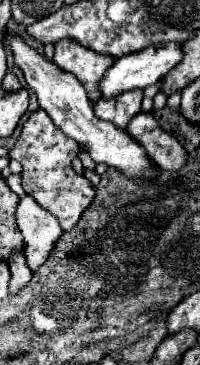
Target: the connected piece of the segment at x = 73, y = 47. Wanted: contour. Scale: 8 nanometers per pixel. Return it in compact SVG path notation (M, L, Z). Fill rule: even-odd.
M64 38L56 44L52 62L60 70L74 74L82 82L82 86L86 88L90 102L96 102L102 96L98 92L98 84L100 84L104 72L112 66L114 58L104 56L104 54L96 54L94 50L88 50L88 48L80 46L78 42Z

